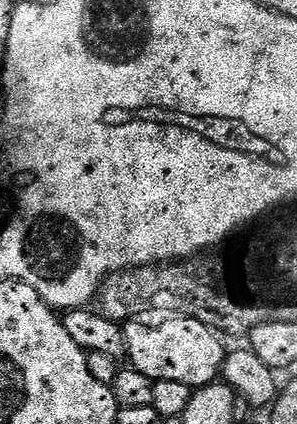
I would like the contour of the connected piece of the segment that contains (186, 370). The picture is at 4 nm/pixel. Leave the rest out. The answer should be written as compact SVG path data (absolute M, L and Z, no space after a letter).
M166 317L159 327L149 327L146 321L125 324L126 354L129 366L135 367L144 377L155 381L180 381L191 389L206 387L221 376L222 362L228 347L222 344L223 336L200 321Z

